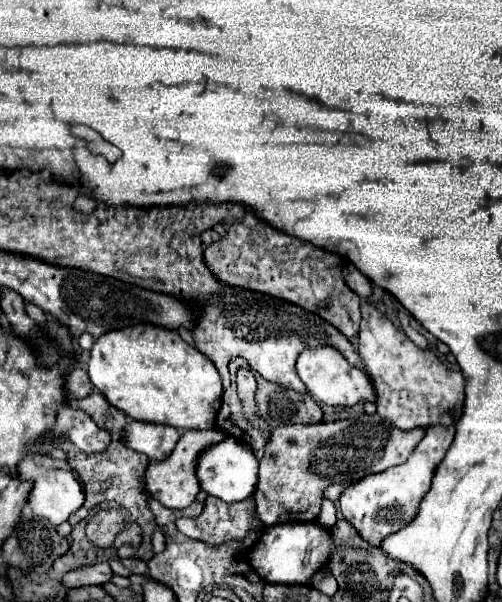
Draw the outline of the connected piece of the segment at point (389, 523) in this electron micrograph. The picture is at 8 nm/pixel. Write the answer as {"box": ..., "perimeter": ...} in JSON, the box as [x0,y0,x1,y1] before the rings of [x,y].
{"box":[338,424,456,546],"perimeter":[[[454,424],[428,428],[422,442],[414,448],[414,454],[410,454],[404,464],[392,466],[380,474],[372,474],[344,488],[344,492],[338,498],[340,510],[344,518],[358,530],[362,540],[366,540],[370,546],[378,546],[390,534],[402,530],[406,524],[410,524],[416,518],[418,506],[426,496],[426,492],[430,490],[436,466],[444,460],[454,440],[454,430],[456,430]]]}

